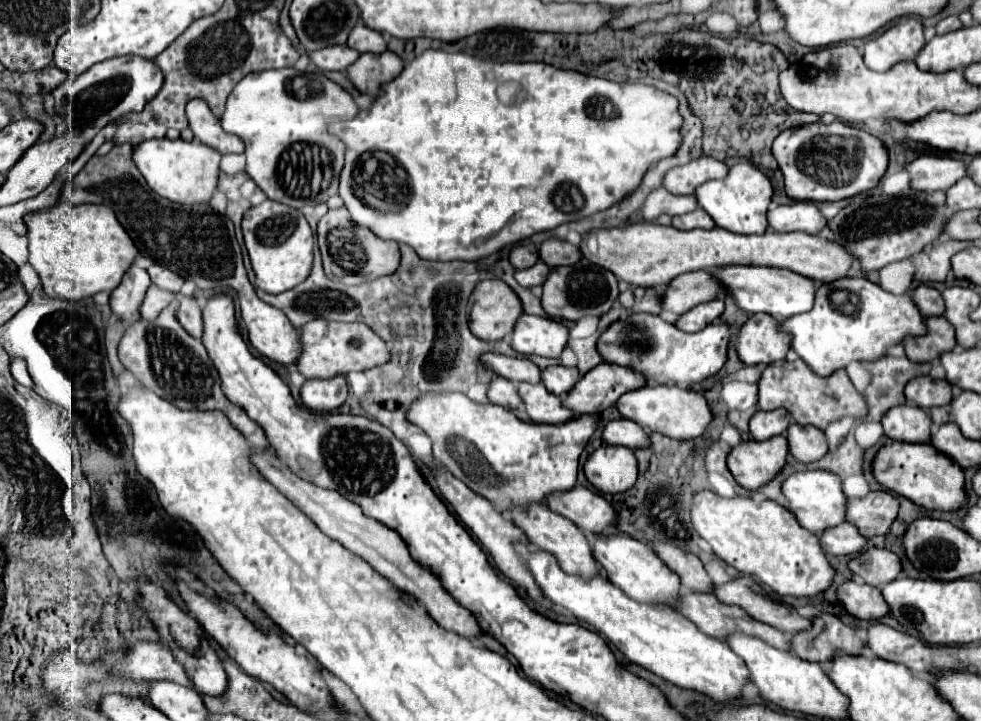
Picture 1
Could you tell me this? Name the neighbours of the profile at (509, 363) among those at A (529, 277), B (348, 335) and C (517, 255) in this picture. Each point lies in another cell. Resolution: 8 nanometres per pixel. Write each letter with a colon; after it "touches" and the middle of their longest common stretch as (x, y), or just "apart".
A: apart
B: apart
C: apart

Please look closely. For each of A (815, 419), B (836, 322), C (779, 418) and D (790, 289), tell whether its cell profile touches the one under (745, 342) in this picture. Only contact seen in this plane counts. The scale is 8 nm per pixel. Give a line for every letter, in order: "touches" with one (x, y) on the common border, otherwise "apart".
A: touches (775, 361)
B: touches (786, 332)
C: apart
D: touches (767, 313)

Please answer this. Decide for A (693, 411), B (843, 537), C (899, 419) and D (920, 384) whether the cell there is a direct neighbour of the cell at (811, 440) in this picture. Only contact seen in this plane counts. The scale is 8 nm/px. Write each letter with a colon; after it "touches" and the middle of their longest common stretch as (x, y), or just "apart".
A: apart
B: apart
C: apart
D: apart

